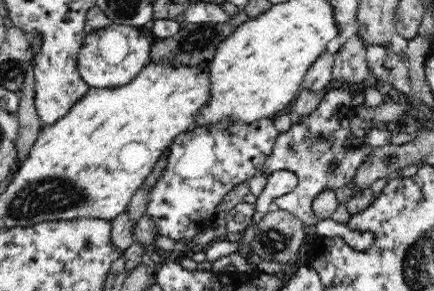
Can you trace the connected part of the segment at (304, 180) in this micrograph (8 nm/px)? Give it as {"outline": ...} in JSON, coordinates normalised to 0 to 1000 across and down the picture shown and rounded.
{"outline":[[[839,296],[767,299],[747,323],[733,371],[712,399],[703,399],[694,423],[675,426],[661,457],[641,460],[629,519],[599,581],[613,605],[634,584],[668,584],[687,608],[687,639],[634,691],[641,715],[680,739],[703,777],[726,777],[730,804],[740,811],[788,818],[806,852],[823,863],[846,863],[862,835],[862,811],[853,797],[827,797],[795,773],[776,773],[758,753],[737,753],[721,739],[717,701],[721,687],[756,649],[779,649],[816,622],[823,574],[855,536],[859,505],[841,488],[841,474],[818,474],[809,457],[809,405],[816,364],[809,361],[811,330],[836,320]]]}

